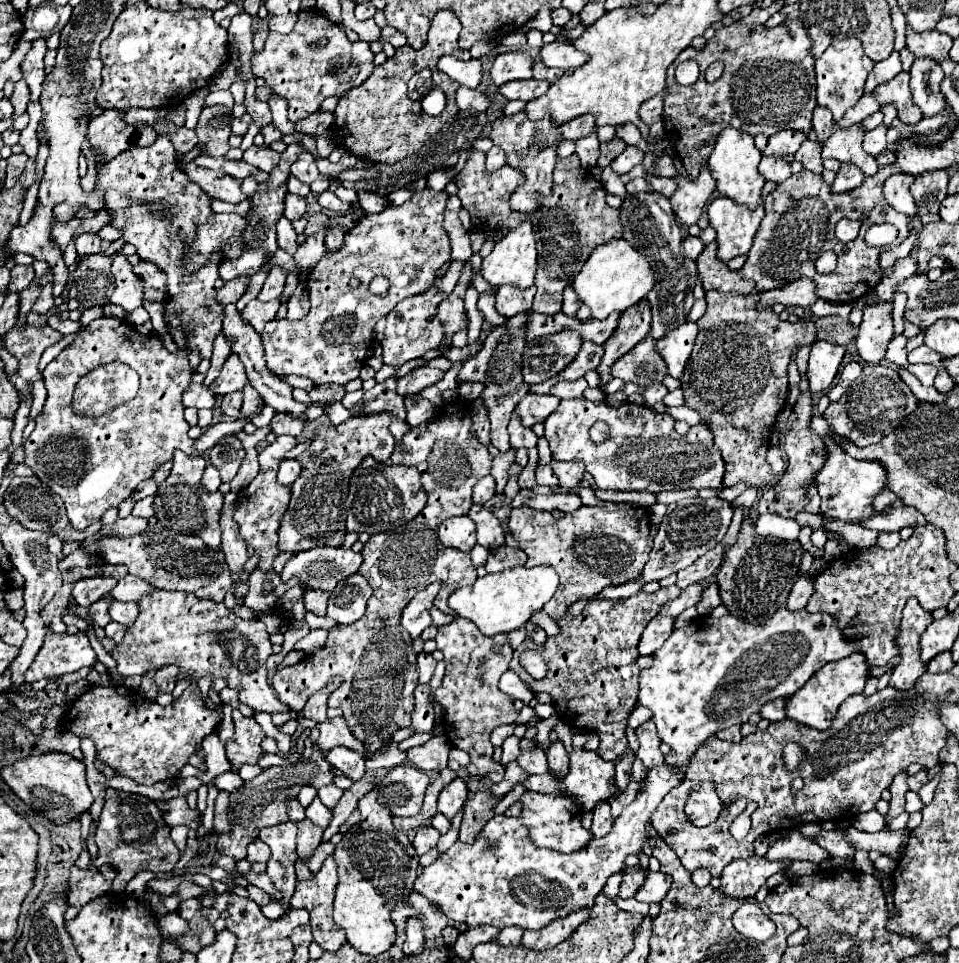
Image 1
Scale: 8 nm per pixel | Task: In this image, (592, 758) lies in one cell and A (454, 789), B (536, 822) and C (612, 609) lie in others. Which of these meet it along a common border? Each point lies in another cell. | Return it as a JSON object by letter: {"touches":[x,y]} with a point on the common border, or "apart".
{"A":"apart","B":{"touches":[574,802]},"C":{"touches":[604,758]}}

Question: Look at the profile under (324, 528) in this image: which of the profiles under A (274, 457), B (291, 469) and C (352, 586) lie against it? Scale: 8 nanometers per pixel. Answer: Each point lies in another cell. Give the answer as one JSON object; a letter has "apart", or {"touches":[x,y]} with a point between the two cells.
{"A":{"touches":[281,519]},"B":{"touches":[300,471]},"C":"apart"}

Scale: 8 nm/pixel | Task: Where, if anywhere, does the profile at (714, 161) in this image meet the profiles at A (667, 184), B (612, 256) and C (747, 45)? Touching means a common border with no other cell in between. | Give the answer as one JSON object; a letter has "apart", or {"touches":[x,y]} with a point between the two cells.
{"A":"apart","B":"apart","C":{"touches":[720,132]}}

